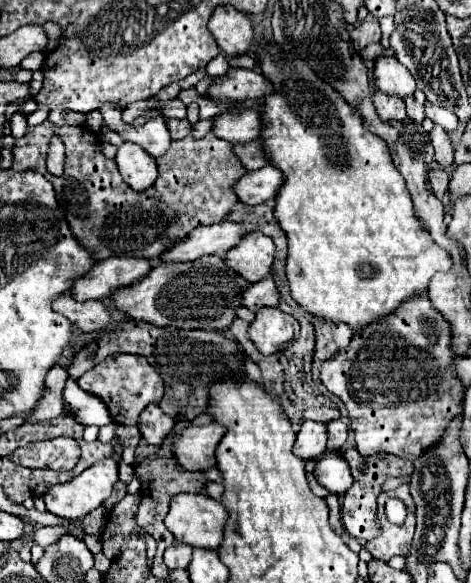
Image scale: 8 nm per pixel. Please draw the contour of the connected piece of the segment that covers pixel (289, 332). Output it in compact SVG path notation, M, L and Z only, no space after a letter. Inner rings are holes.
M279 308L257 310L255 320L249 326L249 338L257 350L265 356L283 350L295 336L295 318Z

